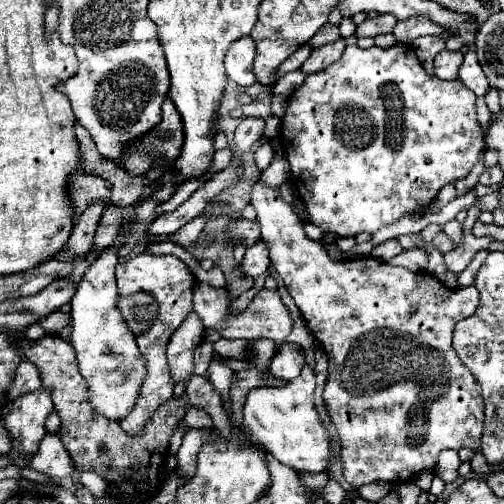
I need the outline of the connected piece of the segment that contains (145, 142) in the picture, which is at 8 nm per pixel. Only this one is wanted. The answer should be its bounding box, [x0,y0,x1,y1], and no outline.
[123,98,183,176]

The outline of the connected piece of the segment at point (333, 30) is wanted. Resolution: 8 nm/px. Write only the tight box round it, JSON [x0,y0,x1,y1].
[308,23,341,49]

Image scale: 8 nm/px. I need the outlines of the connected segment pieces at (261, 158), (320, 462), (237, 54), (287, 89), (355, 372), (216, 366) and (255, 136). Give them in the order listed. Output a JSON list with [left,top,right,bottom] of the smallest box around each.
[[255,144,273,172],[243,366,331,472],[225,36,255,88],[273,69,305,97],[251,178,483,490],[207,356,235,410],[235,118,265,154]]

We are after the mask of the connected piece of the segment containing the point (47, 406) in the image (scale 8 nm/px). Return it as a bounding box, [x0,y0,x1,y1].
[5,386,51,456]

